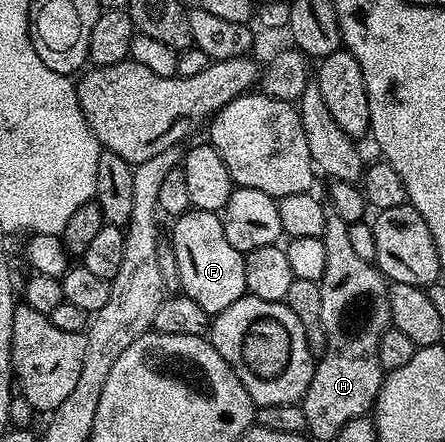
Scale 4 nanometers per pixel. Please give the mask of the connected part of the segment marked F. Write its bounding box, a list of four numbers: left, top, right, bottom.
[171,208,246,316]

